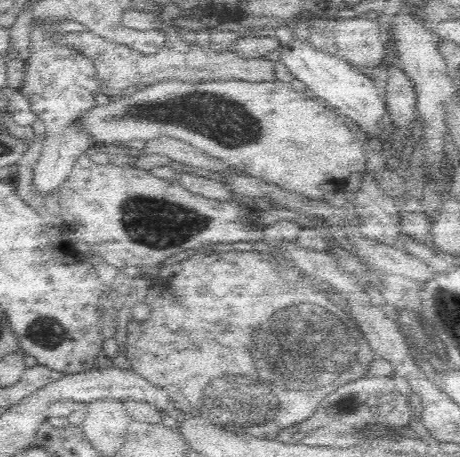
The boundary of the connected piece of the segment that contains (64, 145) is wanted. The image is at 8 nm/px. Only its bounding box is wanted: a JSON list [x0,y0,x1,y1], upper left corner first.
[20,27,97,200]

